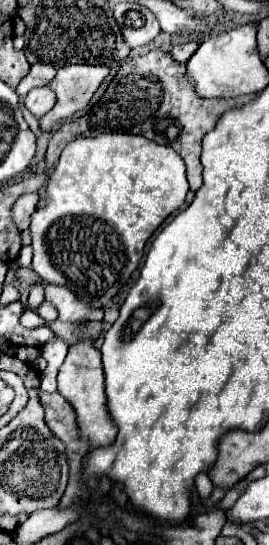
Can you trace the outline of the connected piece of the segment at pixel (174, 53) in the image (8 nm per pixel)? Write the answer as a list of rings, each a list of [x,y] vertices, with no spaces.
[[[190,40],[190,42],[180,42],[180,44],[174,44],[172,50],[170,50],[170,56],[180,62],[180,64],[186,64],[188,58],[196,52],[198,48],[198,42],[196,40]]]

